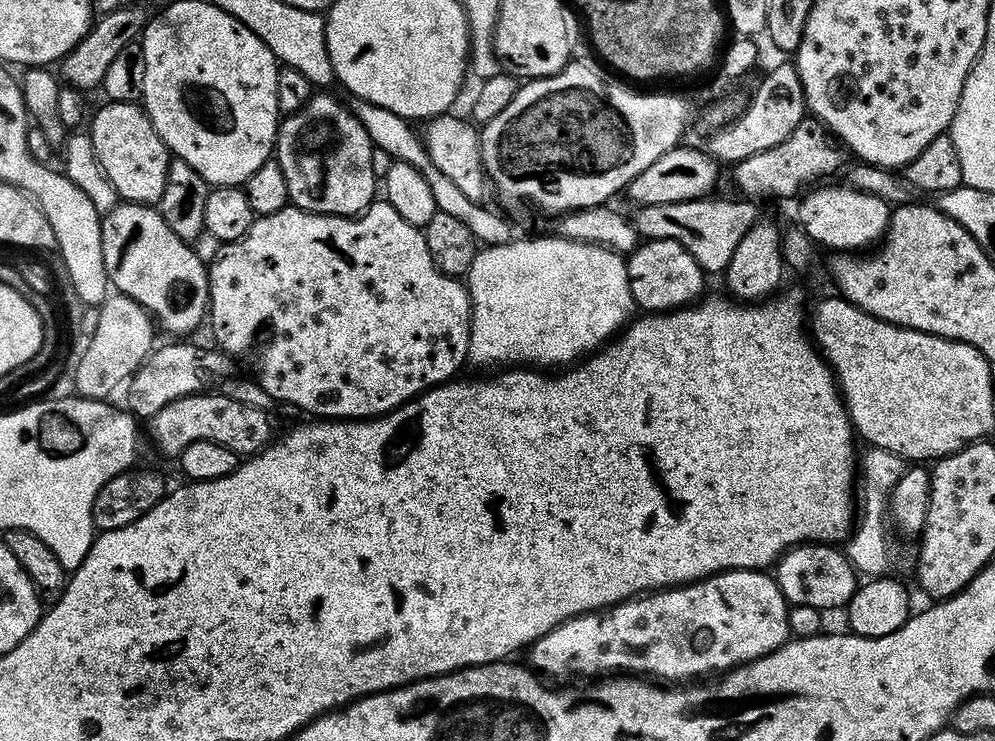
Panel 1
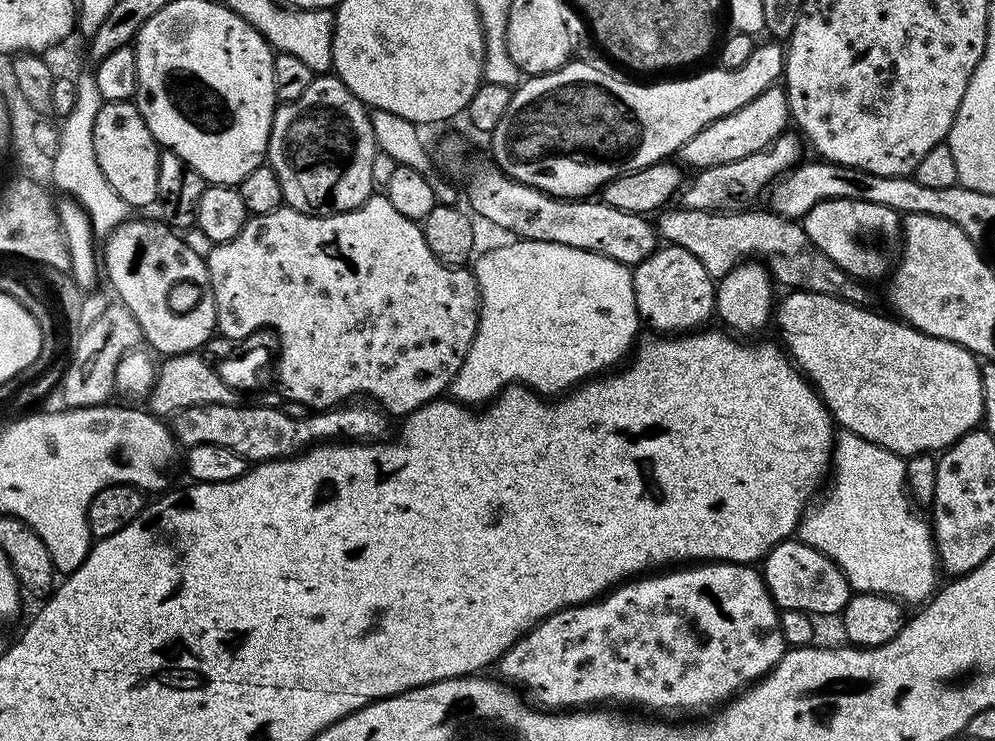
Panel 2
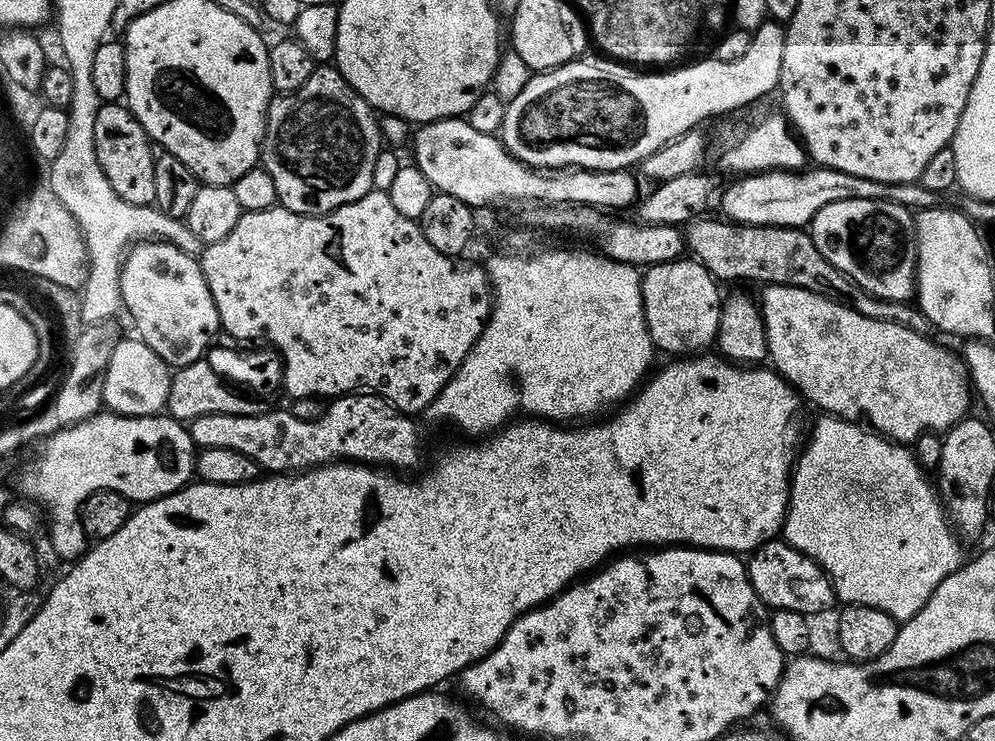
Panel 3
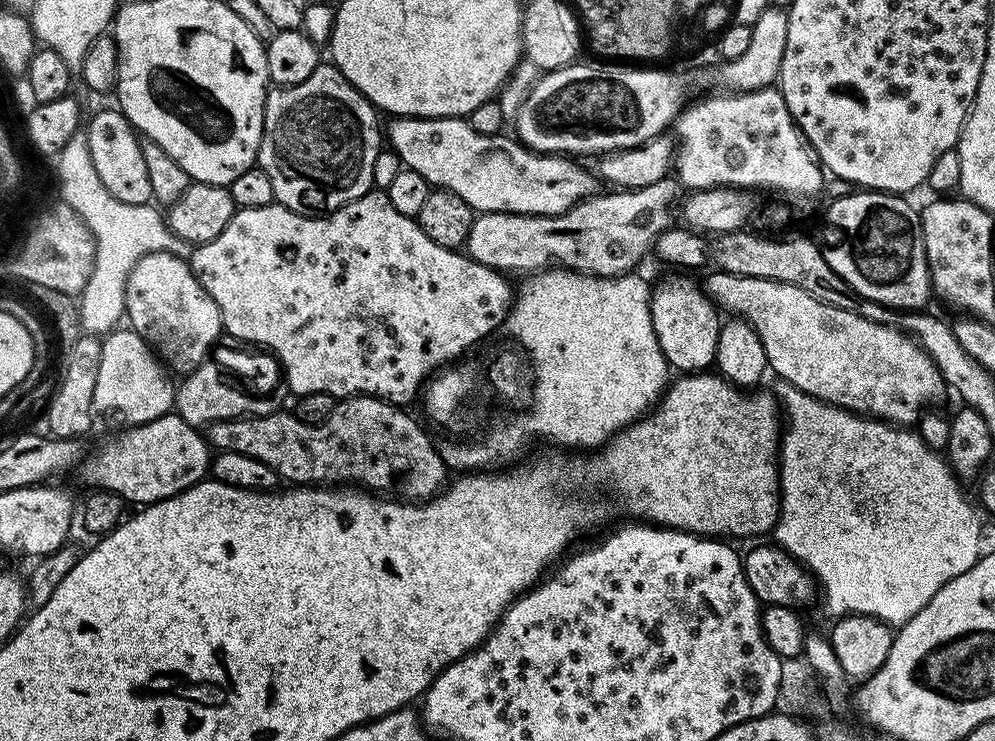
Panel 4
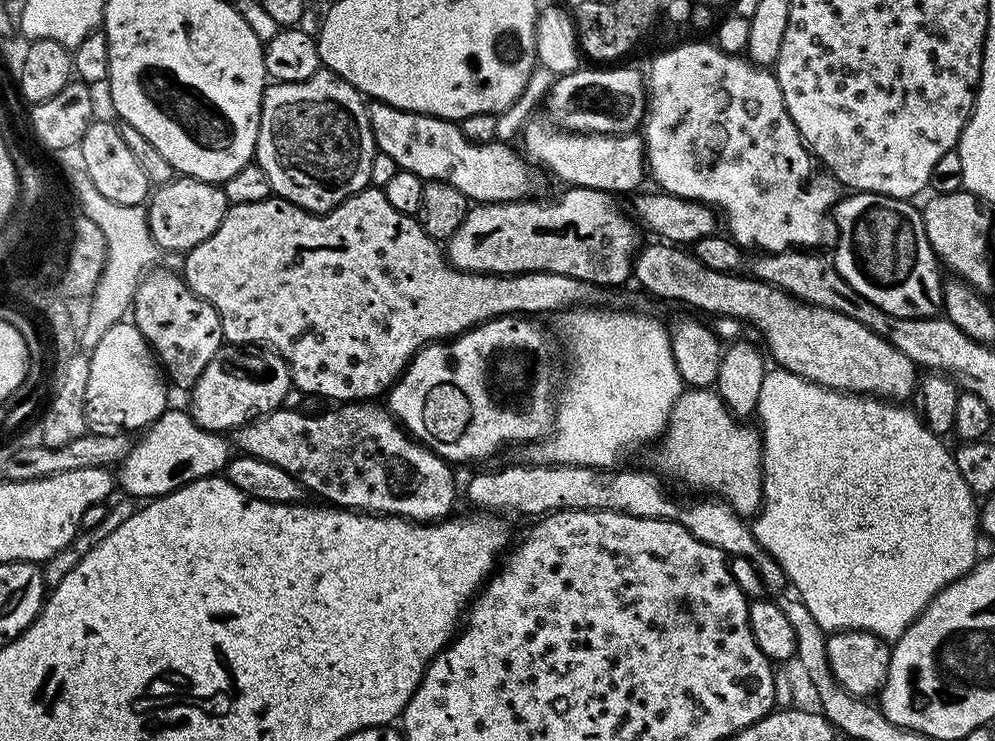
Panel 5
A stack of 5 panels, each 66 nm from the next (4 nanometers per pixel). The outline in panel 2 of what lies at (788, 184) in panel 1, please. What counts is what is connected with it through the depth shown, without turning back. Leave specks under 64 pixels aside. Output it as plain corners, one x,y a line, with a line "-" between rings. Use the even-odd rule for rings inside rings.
785,130
770,147
758,153
750,154
733,163
701,169
695,175
697,177
692,182
690,180
683,189
680,196
680,199
682,198
681,205
688,209
702,209
704,211
724,210
730,205
753,205
750,203
763,191
764,194
772,183
801,163
799,139
801,140
801,137
795,131

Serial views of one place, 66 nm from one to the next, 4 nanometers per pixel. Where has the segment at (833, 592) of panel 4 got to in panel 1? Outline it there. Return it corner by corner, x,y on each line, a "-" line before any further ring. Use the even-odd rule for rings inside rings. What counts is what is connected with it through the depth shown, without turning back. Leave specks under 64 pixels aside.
869,447
867,451
868,453
865,456
863,453
858,460
858,519
846,541
846,551
848,560
857,573
868,578
880,578
892,564
892,548
888,545
890,524
886,519
888,496
898,478
902,478
906,461
901,456
895,456
881,448

